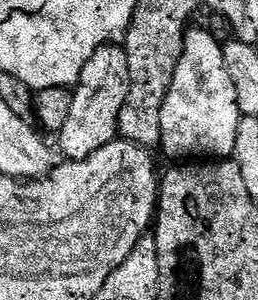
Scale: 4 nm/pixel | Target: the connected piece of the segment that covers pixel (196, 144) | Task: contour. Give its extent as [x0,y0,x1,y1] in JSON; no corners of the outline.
[160,26,242,161]

